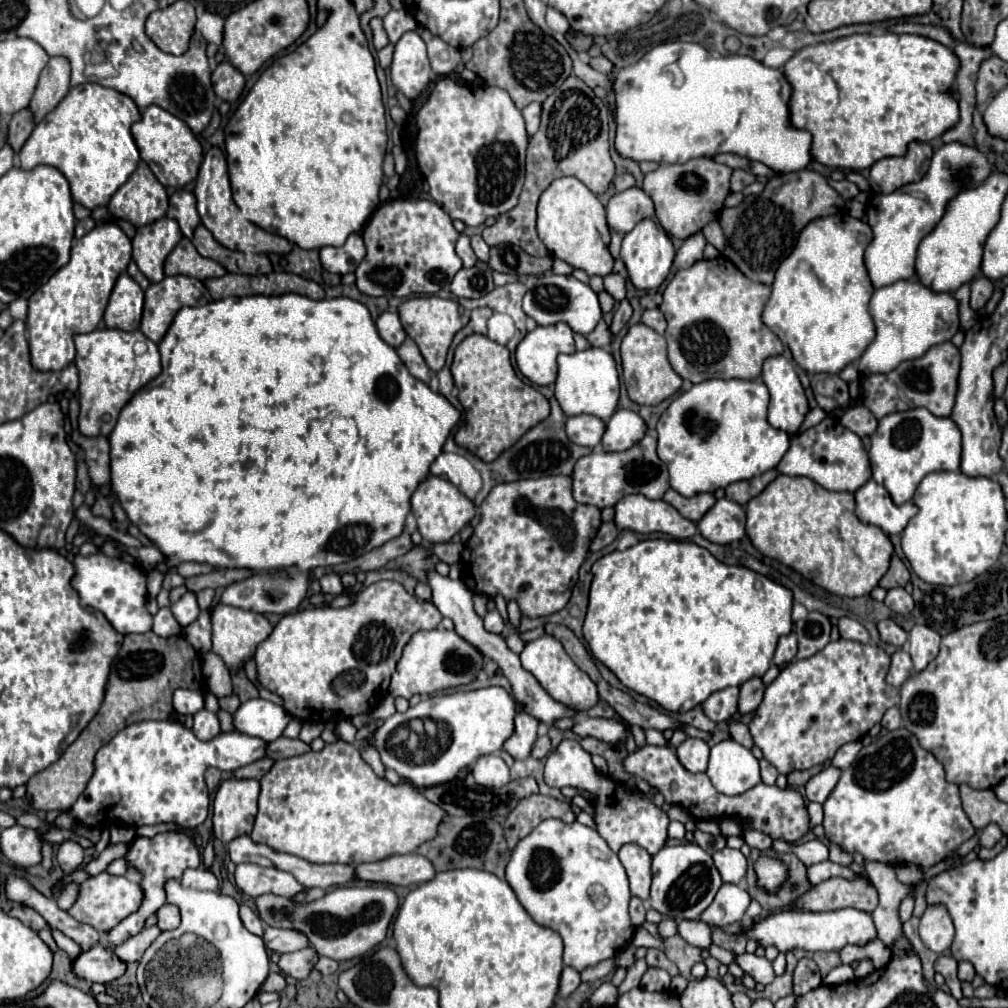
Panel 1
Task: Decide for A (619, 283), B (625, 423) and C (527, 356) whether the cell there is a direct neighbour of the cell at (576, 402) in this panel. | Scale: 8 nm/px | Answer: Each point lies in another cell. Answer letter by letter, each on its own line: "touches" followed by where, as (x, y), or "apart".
A: apart
B: touches (611, 415)
C: touches (557, 365)

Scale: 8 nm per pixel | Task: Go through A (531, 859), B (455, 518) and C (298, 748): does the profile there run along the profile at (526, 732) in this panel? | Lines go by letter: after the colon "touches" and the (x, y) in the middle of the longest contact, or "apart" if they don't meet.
A: apart
B: apart
C: apart

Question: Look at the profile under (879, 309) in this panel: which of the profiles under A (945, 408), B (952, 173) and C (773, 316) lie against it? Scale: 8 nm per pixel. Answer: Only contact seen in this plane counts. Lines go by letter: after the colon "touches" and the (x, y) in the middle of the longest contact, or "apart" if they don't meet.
A: touches (906, 360)
B: touches (895, 281)
C: touches (873, 324)

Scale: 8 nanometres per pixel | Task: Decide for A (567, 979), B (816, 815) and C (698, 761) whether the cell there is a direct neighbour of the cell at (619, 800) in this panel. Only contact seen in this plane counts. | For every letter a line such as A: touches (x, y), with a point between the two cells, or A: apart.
A: apart
B: apart
C: apart

